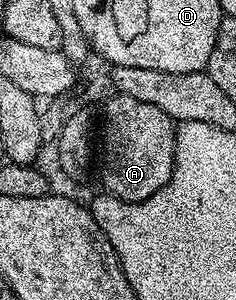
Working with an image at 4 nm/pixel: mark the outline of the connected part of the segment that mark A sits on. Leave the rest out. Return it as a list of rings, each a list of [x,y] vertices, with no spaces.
[[[113,94],[104,101],[105,121],[99,124],[99,164],[101,160],[101,180],[105,183],[104,191],[110,196],[118,196],[123,202],[131,202],[138,204],[147,198],[151,198],[151,194],[155,194],[166,184],[173,173],[173,163],[175,162],[175,138],[177,137],[177,124],[167,114],[163,114],[163,110],[159,110],[159,106],[155,106],[151,102],[139,102],[136,98]]]

